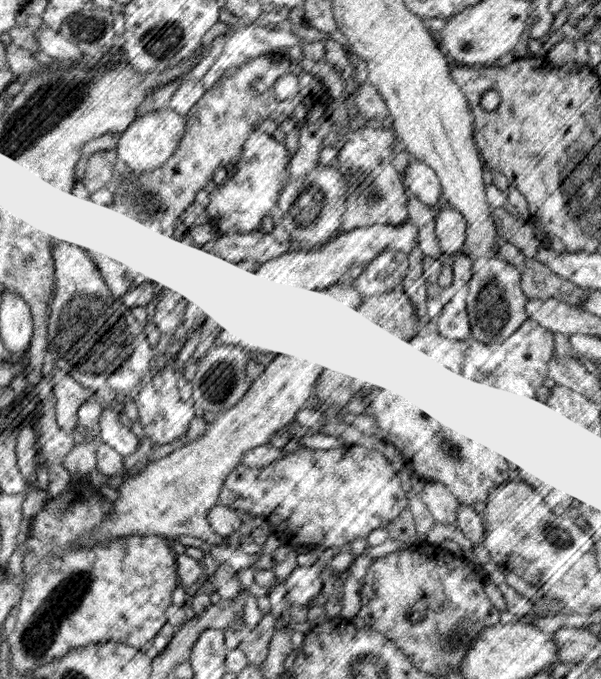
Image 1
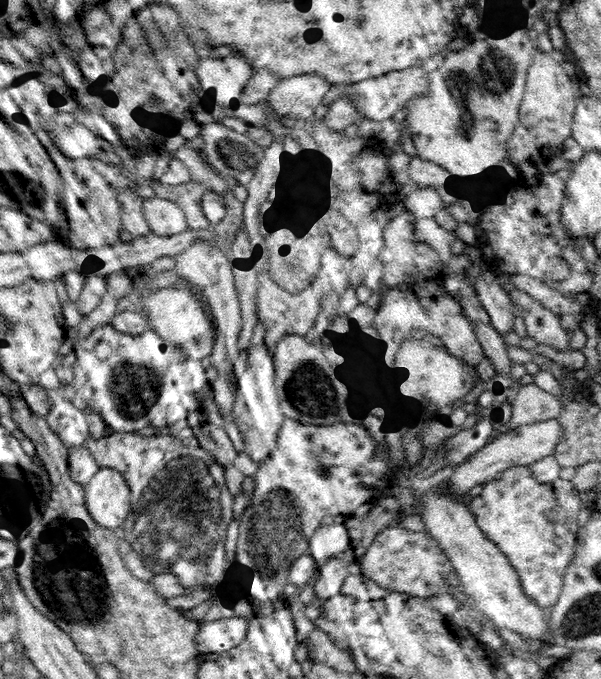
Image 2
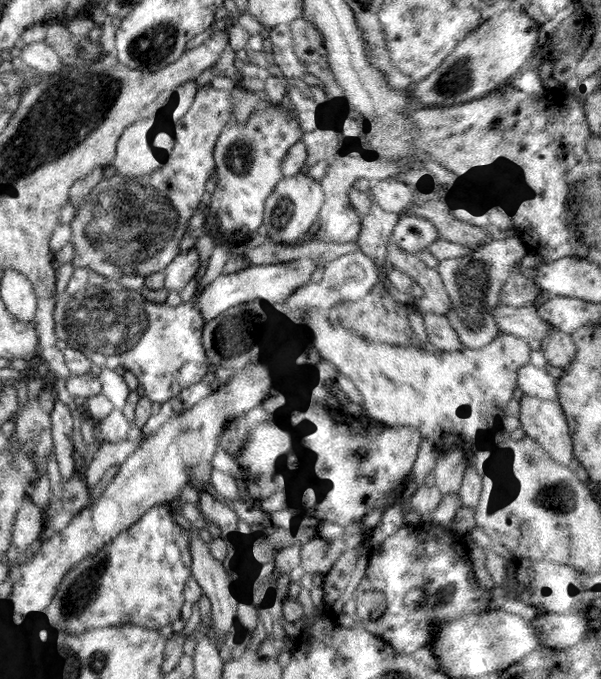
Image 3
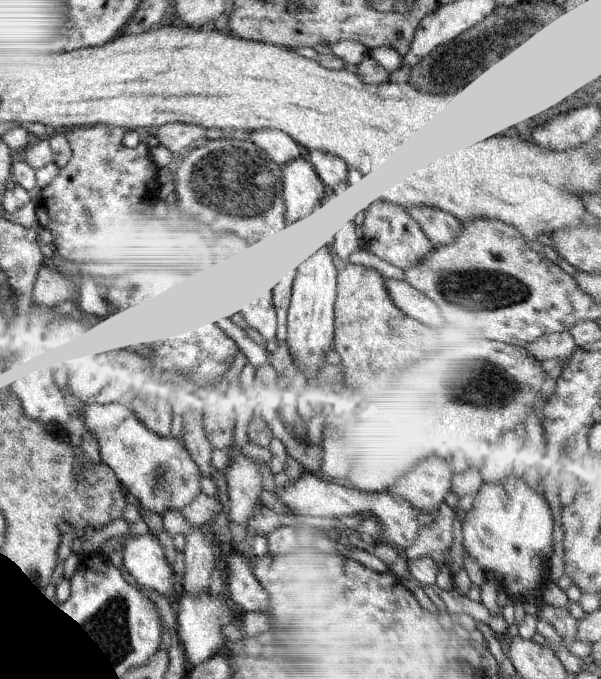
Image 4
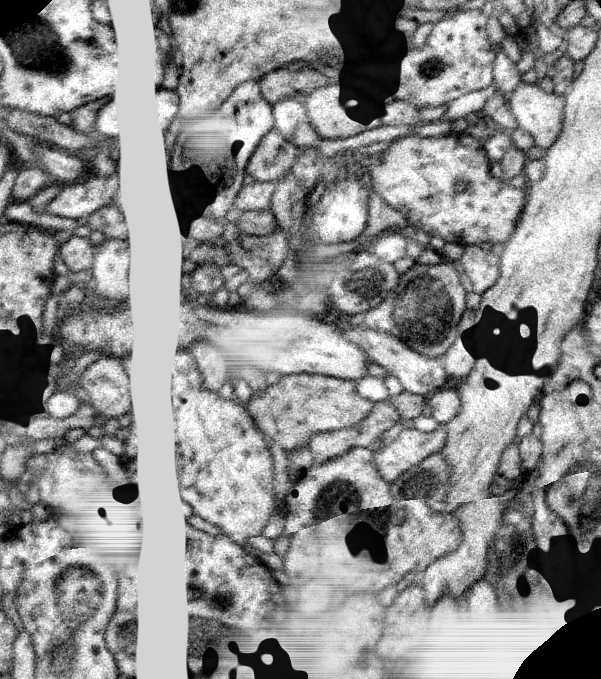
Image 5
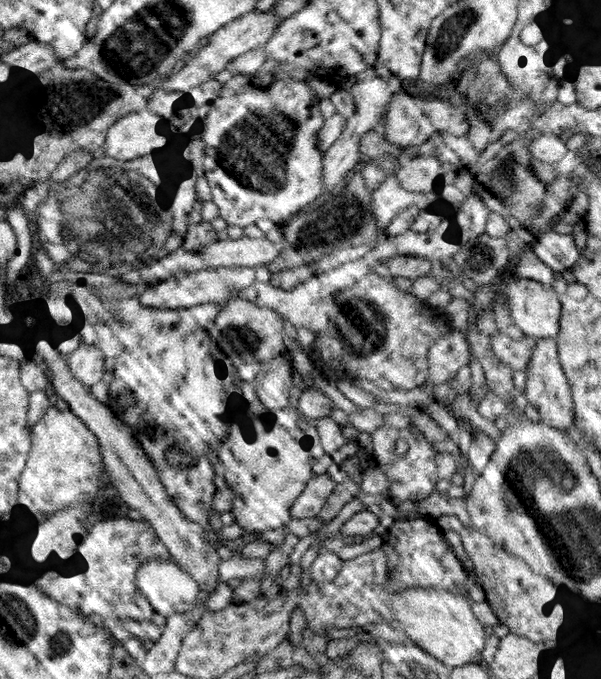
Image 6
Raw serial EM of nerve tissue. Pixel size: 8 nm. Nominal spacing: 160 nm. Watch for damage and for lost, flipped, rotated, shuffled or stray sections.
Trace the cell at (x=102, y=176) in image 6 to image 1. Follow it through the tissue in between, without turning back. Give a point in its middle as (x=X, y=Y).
(x=145, y=215)

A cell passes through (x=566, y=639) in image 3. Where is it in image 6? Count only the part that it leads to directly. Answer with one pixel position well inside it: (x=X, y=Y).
(x=518, y=658)

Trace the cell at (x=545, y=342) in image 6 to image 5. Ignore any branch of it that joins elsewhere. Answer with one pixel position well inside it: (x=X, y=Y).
(x=407, y=622)

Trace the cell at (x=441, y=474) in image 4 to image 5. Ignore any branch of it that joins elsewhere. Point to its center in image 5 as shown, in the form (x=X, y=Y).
(x=105, y=380)

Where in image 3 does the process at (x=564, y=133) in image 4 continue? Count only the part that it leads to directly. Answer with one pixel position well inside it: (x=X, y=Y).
(x=558, y=348)

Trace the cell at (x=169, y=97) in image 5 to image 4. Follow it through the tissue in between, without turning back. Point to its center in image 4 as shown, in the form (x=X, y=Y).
(x=145, y=560)

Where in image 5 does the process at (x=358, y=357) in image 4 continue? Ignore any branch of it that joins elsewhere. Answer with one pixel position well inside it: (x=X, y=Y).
(x=300, y=405)

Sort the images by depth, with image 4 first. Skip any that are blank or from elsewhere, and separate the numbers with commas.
4, 5, 1, 3, 2, 6

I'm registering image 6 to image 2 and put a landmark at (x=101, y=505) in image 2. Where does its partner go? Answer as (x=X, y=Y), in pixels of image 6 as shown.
(x=128, y=136)

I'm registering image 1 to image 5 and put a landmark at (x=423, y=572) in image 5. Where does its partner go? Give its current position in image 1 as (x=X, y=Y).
(x=553, y=387)

